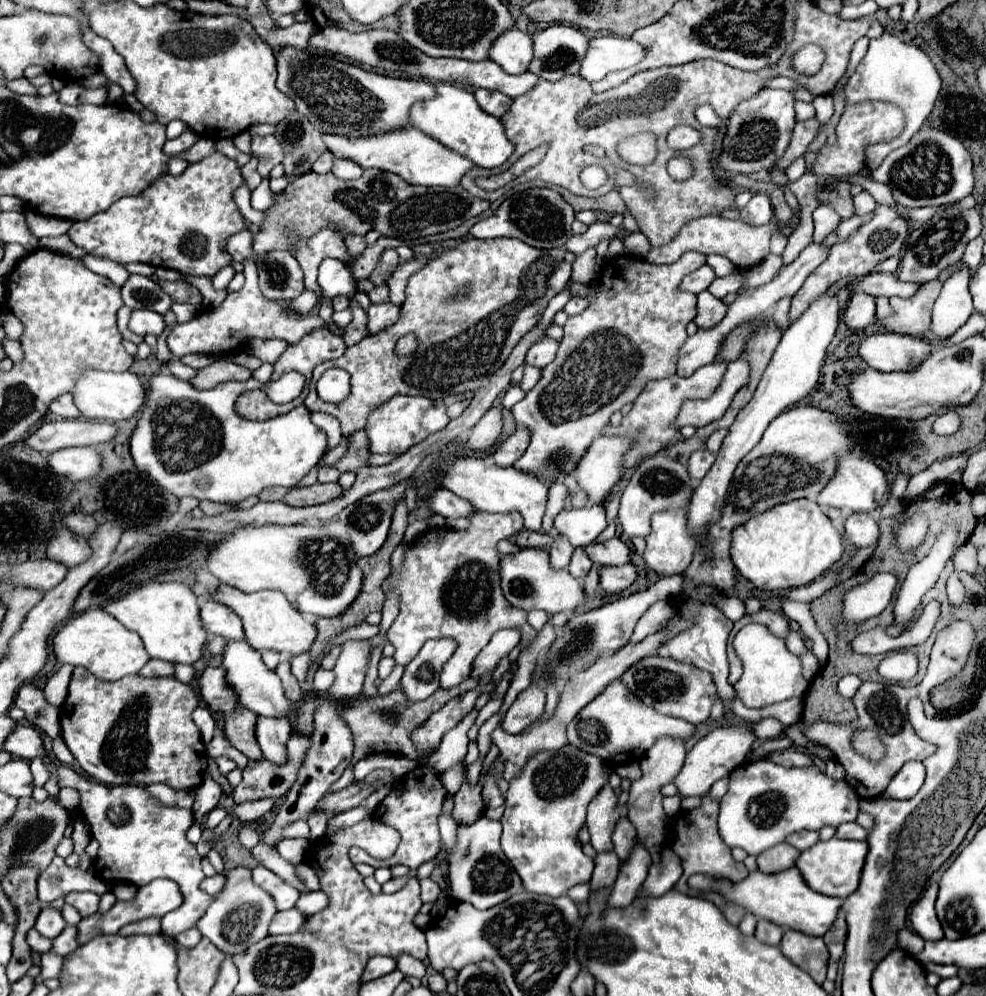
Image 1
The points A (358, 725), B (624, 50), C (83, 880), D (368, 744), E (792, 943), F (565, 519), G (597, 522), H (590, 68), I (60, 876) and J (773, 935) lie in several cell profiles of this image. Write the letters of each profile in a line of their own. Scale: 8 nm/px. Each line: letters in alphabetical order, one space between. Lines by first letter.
A D
B H
C I
E
F G
J

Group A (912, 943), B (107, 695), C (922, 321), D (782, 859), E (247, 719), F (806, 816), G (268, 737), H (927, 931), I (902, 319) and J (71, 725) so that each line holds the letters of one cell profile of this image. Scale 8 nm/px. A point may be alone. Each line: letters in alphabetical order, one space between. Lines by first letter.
A
B J
C I
D
E
F
G
H

